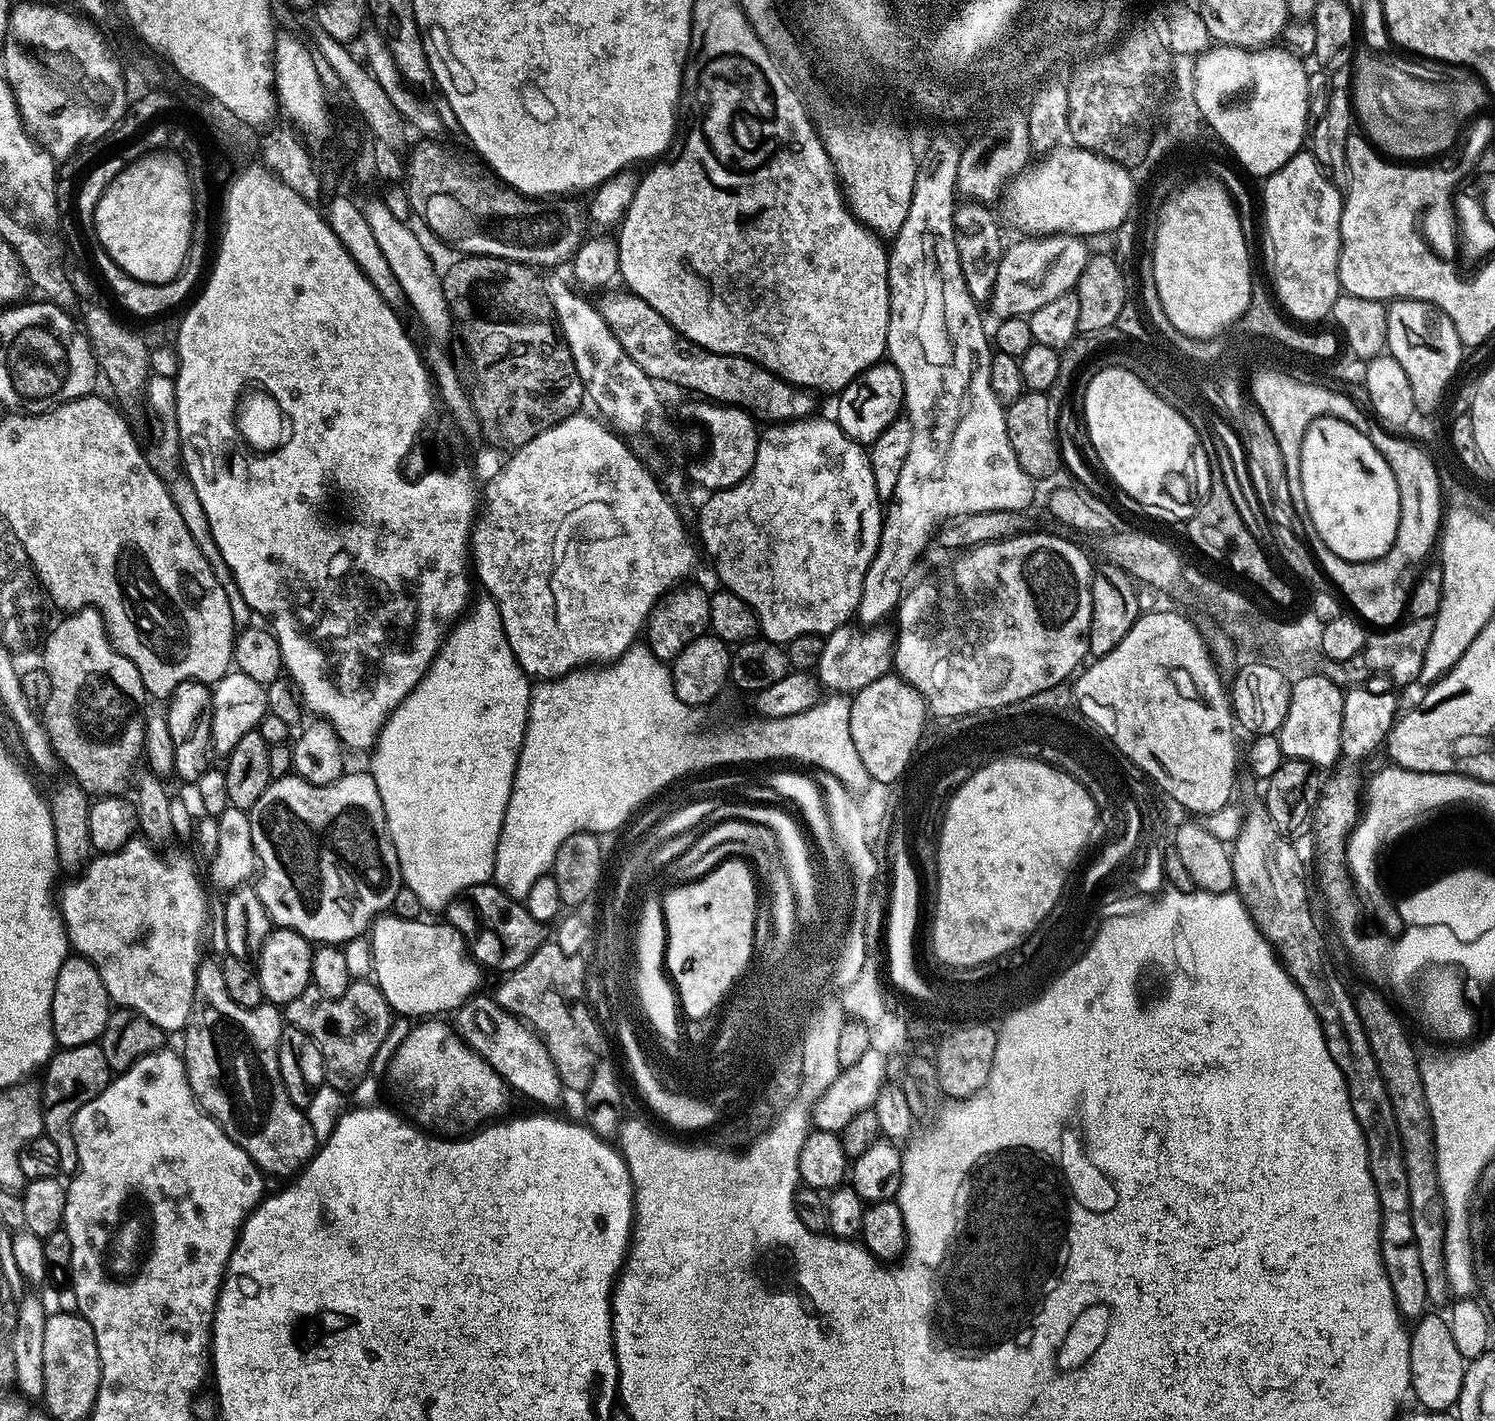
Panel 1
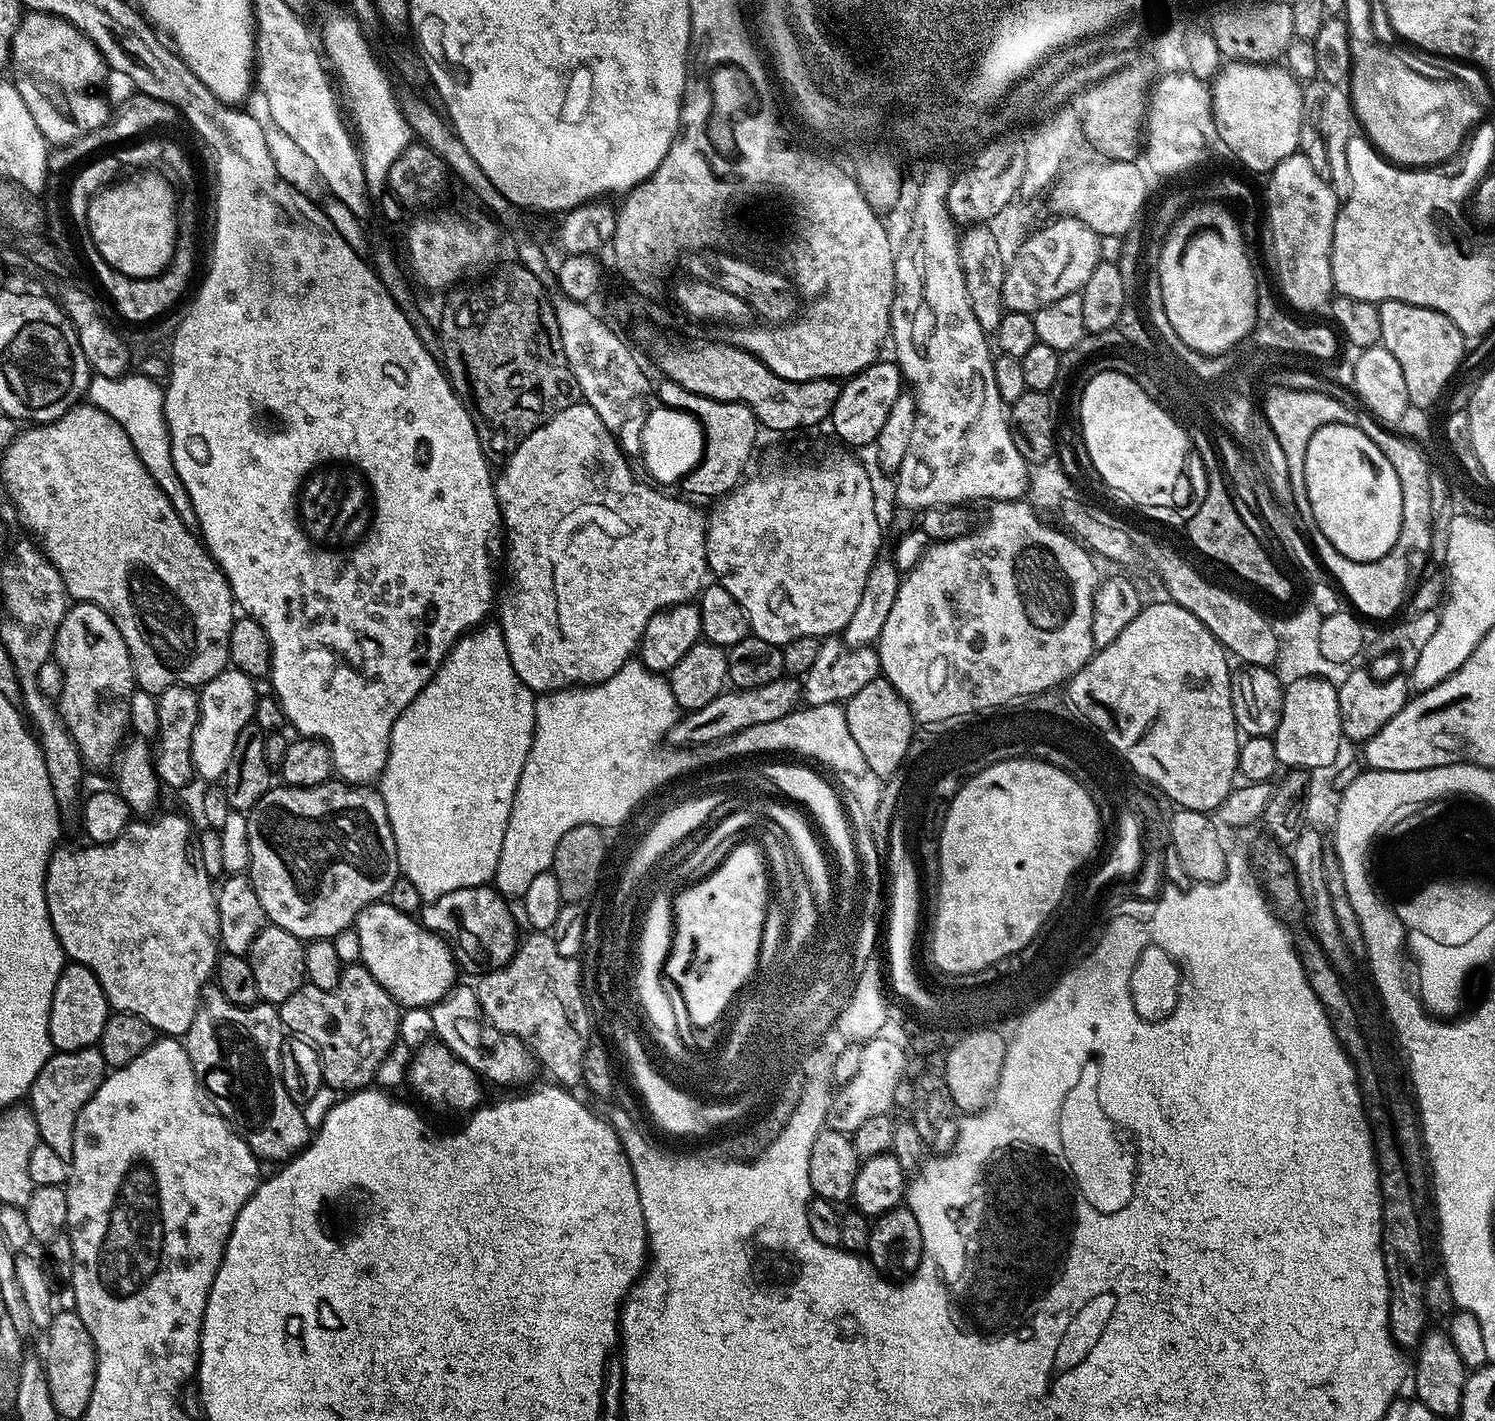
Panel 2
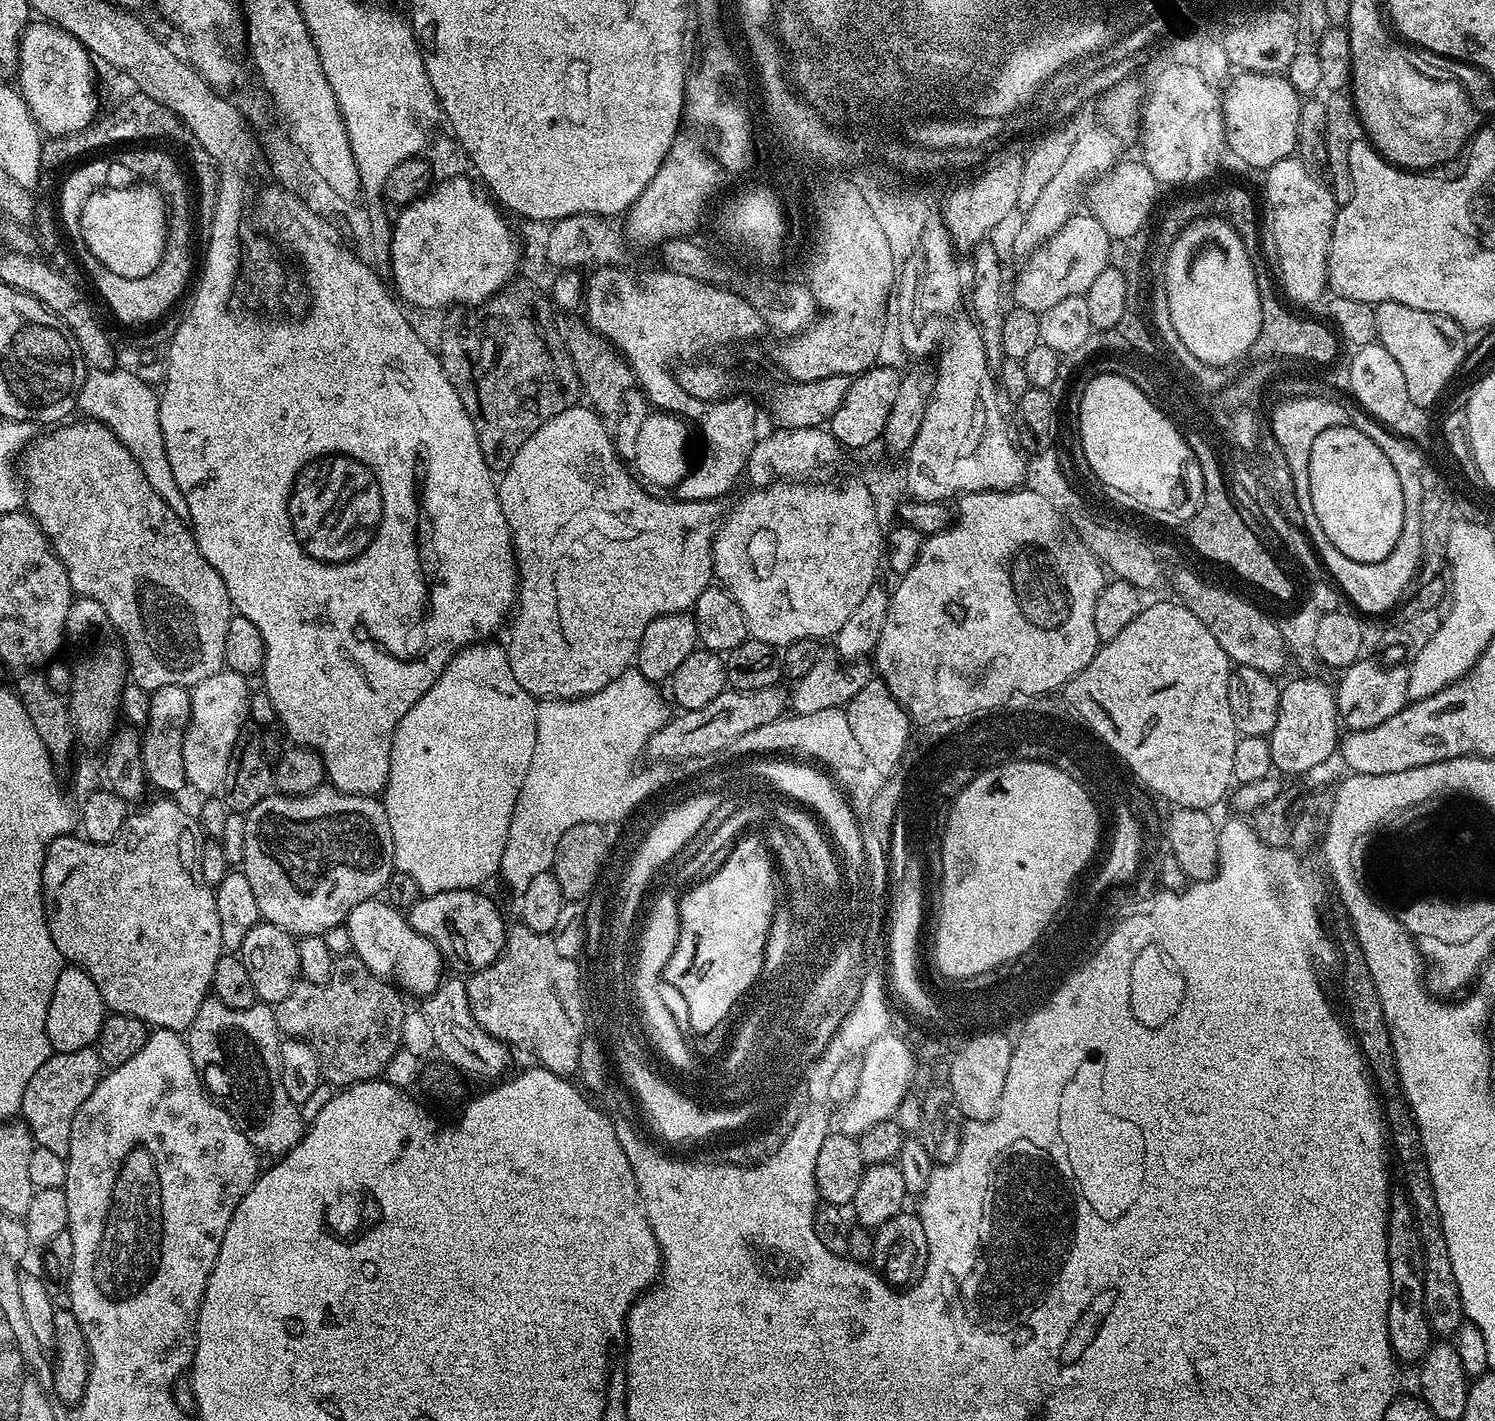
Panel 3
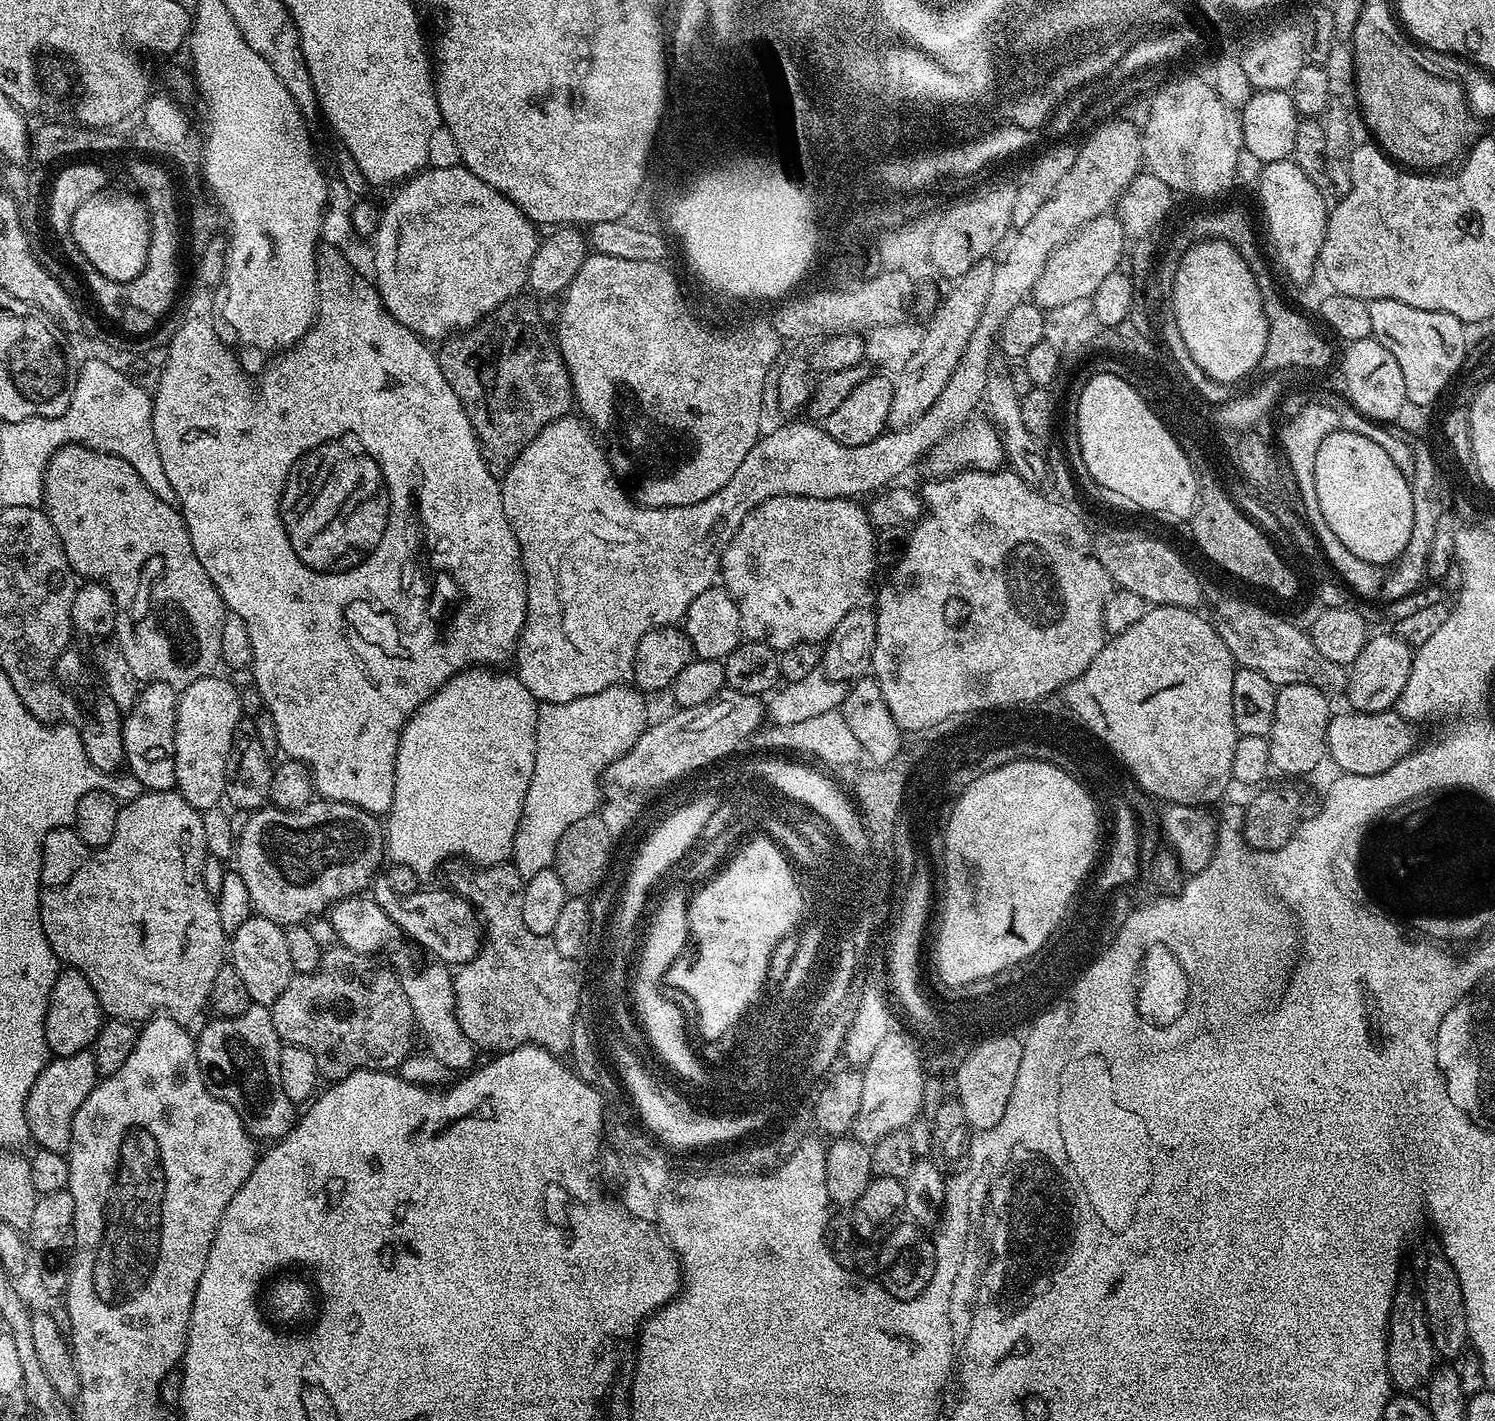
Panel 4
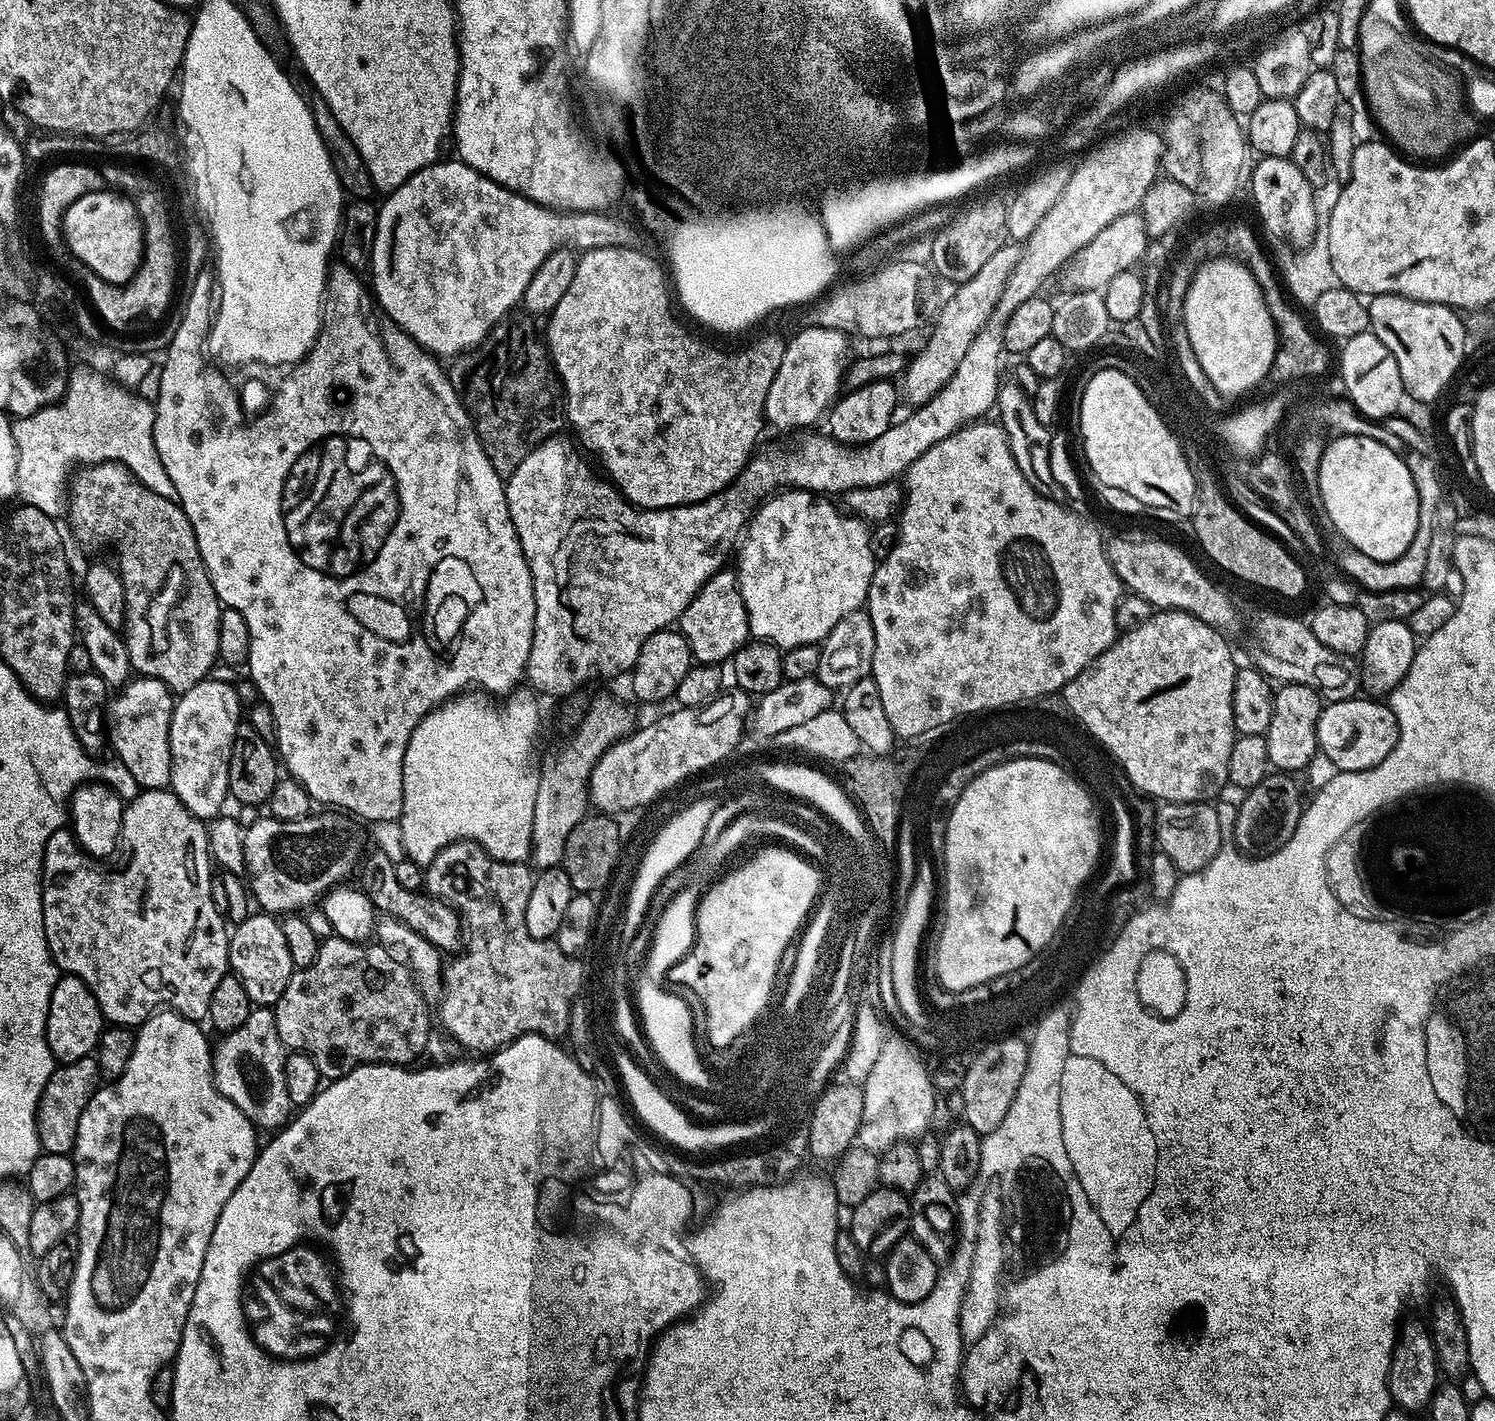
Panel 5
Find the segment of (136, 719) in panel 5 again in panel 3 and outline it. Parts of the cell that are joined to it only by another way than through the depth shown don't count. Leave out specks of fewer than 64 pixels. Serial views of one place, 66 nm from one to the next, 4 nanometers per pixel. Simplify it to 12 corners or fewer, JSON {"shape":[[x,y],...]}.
{"shape":[[185,685],[148,698],[142,762],[153,789],[188,779],[182,742],[192,713]]}

